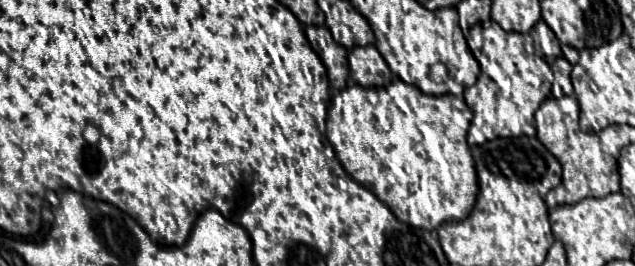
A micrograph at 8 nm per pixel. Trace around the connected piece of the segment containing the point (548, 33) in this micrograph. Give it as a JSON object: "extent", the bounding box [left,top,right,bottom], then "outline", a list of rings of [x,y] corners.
{"extent":[530,20,562,65],"outline":[[[540,20],[530,32],[535,47],[535,54],[542,57],[548,65],[562,55],[561,45],[553,31]]]}

